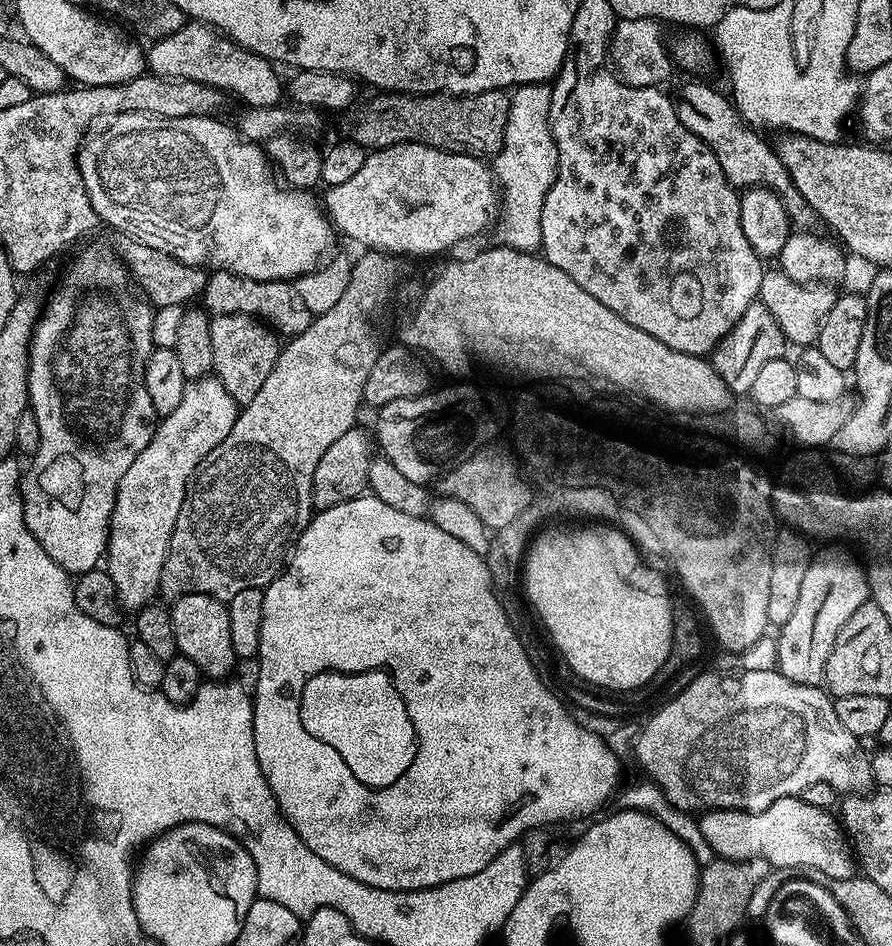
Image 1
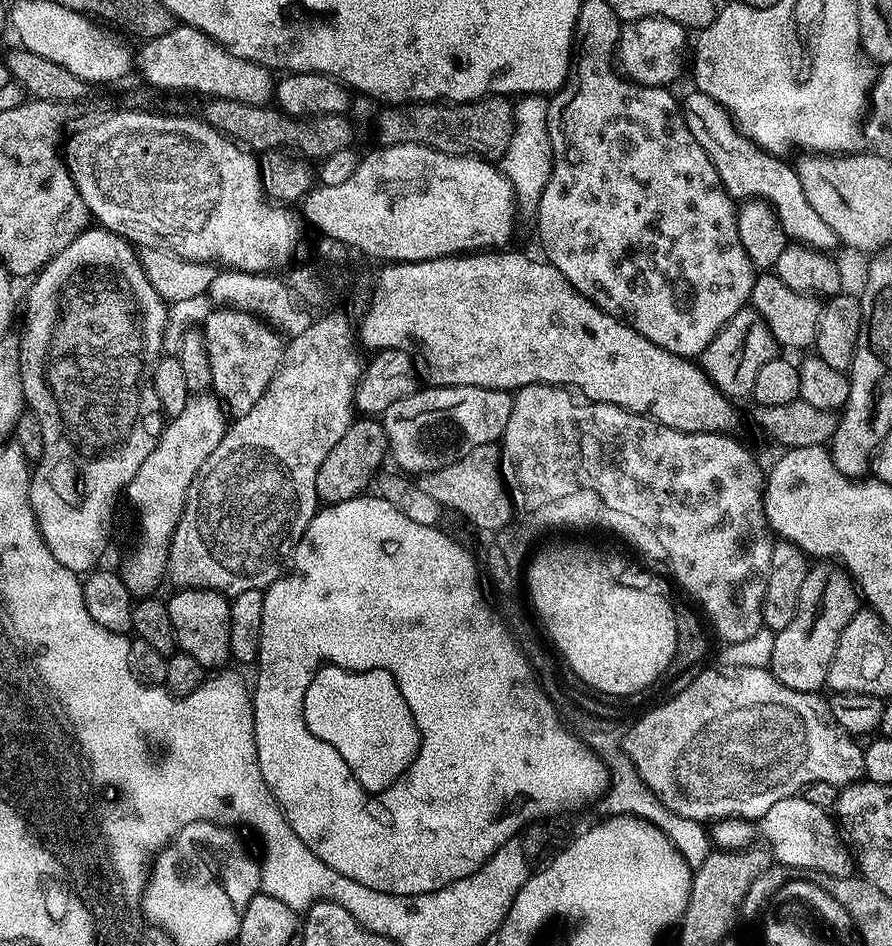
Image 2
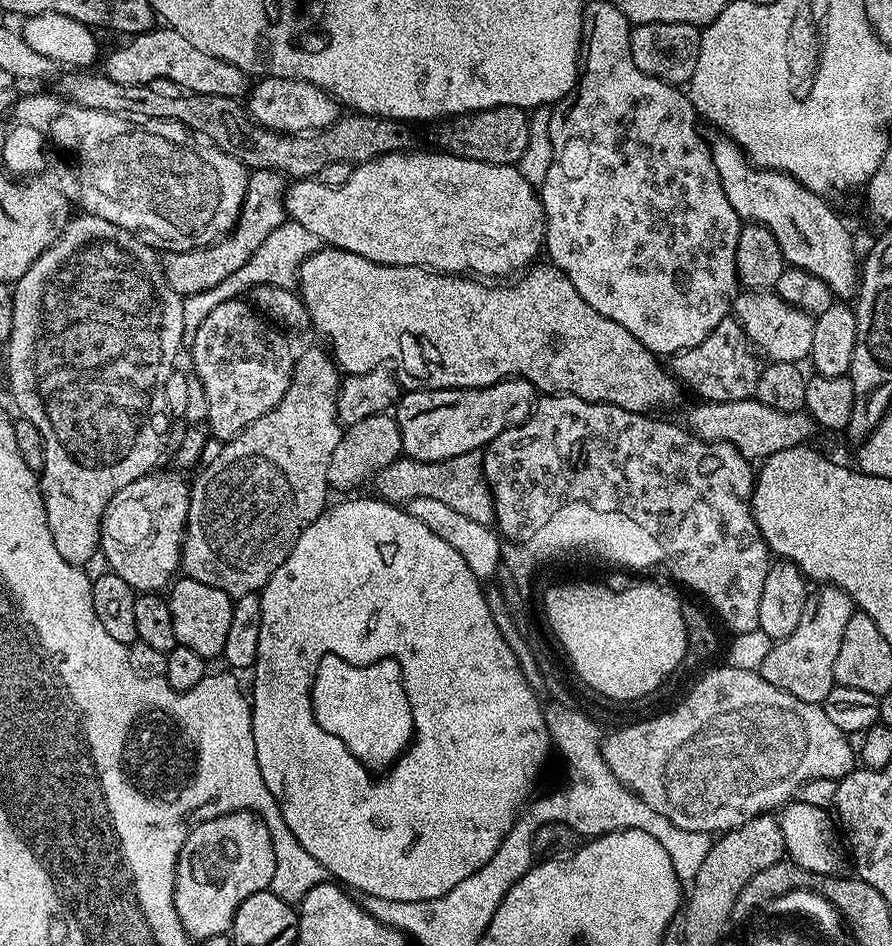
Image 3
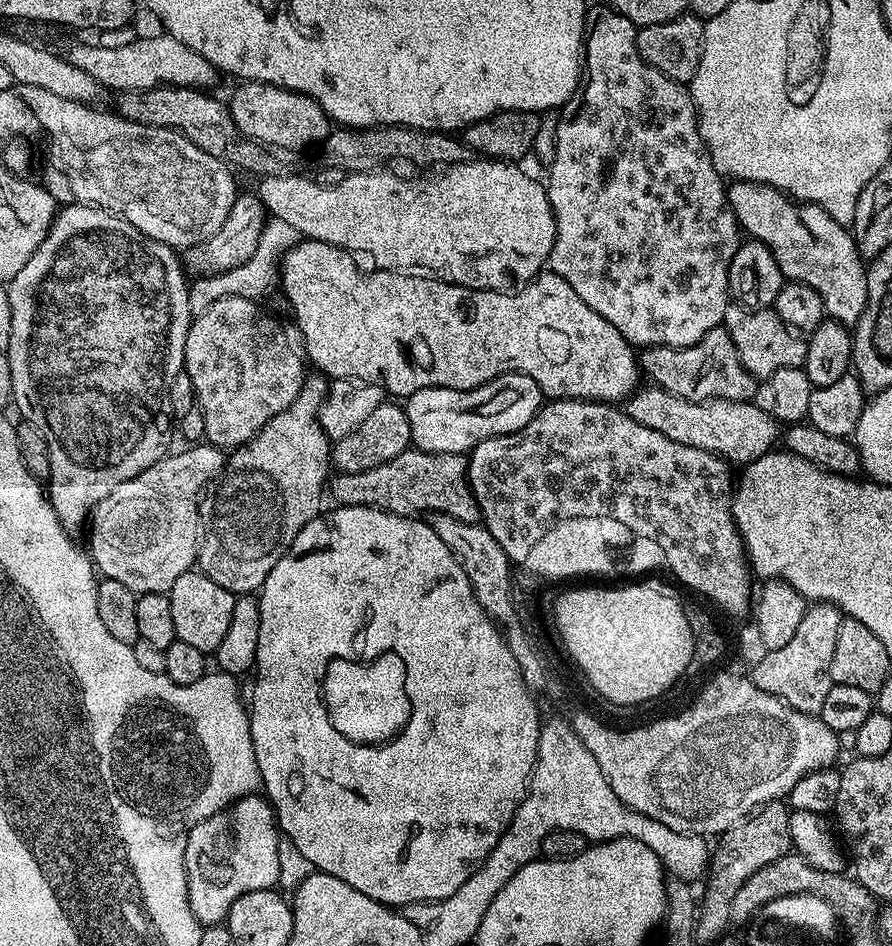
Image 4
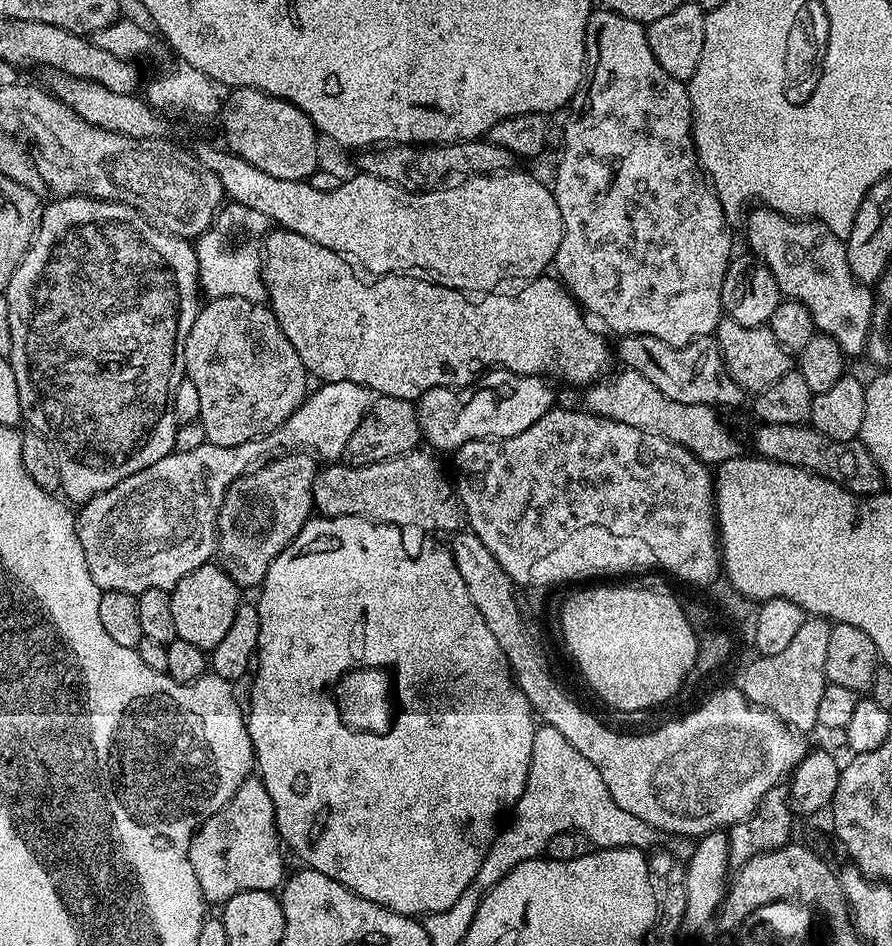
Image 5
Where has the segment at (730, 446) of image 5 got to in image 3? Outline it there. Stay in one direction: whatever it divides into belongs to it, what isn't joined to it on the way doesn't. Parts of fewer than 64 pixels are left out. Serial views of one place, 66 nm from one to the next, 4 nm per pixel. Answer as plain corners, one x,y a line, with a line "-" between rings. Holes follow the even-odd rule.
735,400
734,402
700,402
686,421
687,427
702,440
717,440
732,444
749,462
763,462
778,454
778,450
790,450
807,445
812,431
818,425
807,411
783,412
766,406
761,400

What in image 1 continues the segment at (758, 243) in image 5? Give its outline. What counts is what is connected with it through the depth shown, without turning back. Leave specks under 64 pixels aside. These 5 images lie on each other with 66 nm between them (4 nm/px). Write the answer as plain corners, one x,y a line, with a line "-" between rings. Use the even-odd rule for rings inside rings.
688,84
675,97
676,113
683,124
702,142
712,148
718,158
718,166
722,166
722,174
726,174
732,187
737,190
746,188
769,188
780,197
788,212
788,219
800,230
813,227
814,213
810,205
798,194
798,190
786,166
778,158
775,147
763,140
757,129
743,123
735,104
727,95
724,96
708,84

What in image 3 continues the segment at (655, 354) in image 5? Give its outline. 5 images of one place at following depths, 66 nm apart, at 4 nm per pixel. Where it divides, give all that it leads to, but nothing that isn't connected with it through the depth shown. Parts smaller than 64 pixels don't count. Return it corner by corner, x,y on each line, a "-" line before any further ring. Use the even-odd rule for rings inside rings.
729,318
718,322
714,330
698,346
678,352
670,360
670,371
685,389
700,395
704,402
734,402
755,397
762,360
754,351
739,320

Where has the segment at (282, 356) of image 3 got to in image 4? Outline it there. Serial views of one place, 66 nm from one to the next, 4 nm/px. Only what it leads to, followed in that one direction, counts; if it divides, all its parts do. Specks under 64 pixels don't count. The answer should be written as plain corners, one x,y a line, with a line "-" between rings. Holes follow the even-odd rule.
224,297
197,315
185,334
183,371
187,372
194,386
196,402
202,410
202,422
206,422
204,440
221,450
235,450
253,440
270,418
282,414
282,410
294,402
306,379
306,364
297,345
295,348
288,341
279,322
267,316
258,305
255,299

